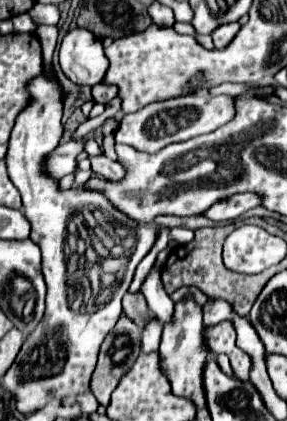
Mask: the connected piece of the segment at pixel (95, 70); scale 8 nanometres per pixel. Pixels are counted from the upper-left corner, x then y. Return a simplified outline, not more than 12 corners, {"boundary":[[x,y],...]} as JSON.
{"boundary":[[83,27],[61,41],[59,65],[77,85],[101,83],[109,61]]}

